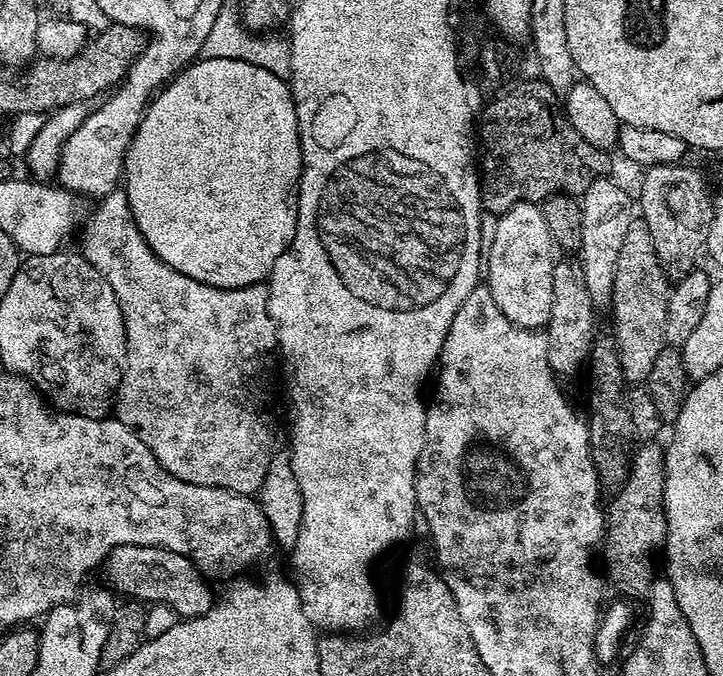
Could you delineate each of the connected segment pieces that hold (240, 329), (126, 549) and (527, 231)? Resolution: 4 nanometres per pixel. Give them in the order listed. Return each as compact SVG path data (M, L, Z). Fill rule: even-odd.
M123 190L111 192L97 204L84 224L82 255L110 282L126 326L128 363L116 391L115 419L134 430L174 478L243 496L259 493L270 462L281 451L280 435L286 432L285 421L280 421L282 396L276 393L278 341L276 321L268 309L267 283L215 288L194 282L156 257L134 222Z
M133 544L118 546L108 555L102 568L108 571L113 584L111 587L117 593L120 591L121 597L148 604L165 604L173 608L180 618L206 614L206 610L210 610L214 603L214 595L208 589L209 581L204 573L190 562L190 558L165 548Z
M519 204L509 212L499 213L498 231L494 234L494 242L486 253L486 286L502 314L510 318L519 328L540 330L547 325L550 318L551 286L553 285L554 268L557 261L552 258L554 245L552 235L546 226L546 218L542 218L540 204Z

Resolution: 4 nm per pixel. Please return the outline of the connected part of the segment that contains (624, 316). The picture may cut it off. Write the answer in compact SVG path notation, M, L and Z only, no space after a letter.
M633 219L622 241L622 251L618 253L610 305L618 362L622 362L622 374L629 385L643 385L650 378L650 369L661 363L660 351L666 348L664 335L669 295L670 281L654 250L654 238L650 238L644 219Z

